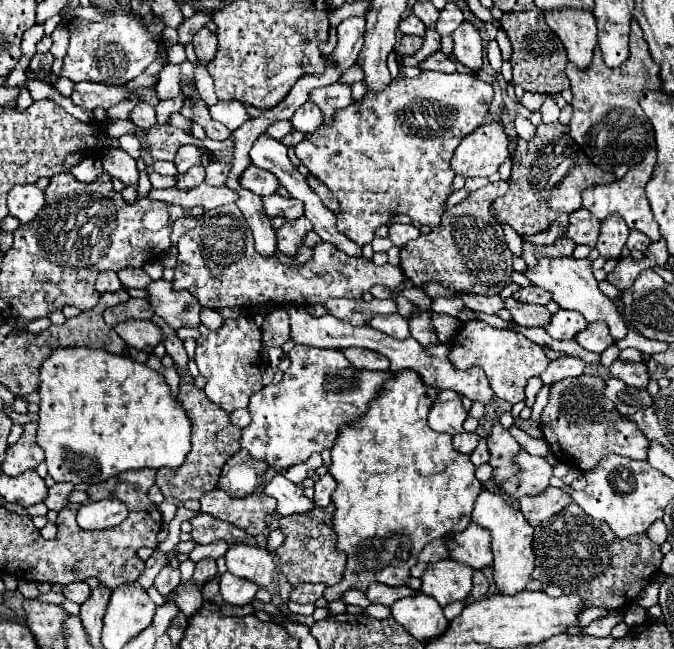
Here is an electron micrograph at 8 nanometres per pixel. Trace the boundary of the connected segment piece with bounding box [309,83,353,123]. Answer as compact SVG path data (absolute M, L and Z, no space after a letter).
M335 83L335 85L329 85L329 87L313 89L309 101L319 105L319 109L323 109L323 113L325 113L325 123L331 123L333 113L337 109L343 109L343 107L353 103L351 85L349 83Z

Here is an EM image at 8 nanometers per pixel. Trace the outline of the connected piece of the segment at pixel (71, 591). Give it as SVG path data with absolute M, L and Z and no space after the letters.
M69 583L63 587L61 593L65 595L65 599L71 599L71 601L83 605L87 601L87 597L91 595L91 589L87 583Z

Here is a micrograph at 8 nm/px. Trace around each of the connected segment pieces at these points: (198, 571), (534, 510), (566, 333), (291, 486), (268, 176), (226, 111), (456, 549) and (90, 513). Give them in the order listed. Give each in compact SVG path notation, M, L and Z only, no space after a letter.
M201 559L199 563L195 563L195 573L193 573L193 581L203 587L205 581L209 581L211 577L217 577L217 565L215 559Z
M549 487L539 497L521 497L519 499L519 511L525 515L525 519L533 527L537 527L541 521L559 513L569 503L571 503L571 497L567 497L565 491L561 491L557 487Z
M557 311L551 321L545 325L545 331L553 339L575 339L579 331L587 327L587 321L577 311Z
M277 473L273 477L273 481L269 481L265 485L265 493L277 499L277 513L279 515L307 515L315 509L313 499L307 499L303 489L291 481L287 481L281 473Z
M249 165L241 177L239 177L241 187L257 193L257 195L273 195L277 189L277 177L273 173L267 173L265 169L259 169L255 165Z
M219 101L217 105L209 107L209 113L215 121L223 123L231 131L235 131L239 125L243 125L243 121L249 119L245 105L239 101Z
M469 523L469 527L461 533L453 533L447 541L449 555L455 561L463 561L473 569L483 569L493 561L491 555L491 533L477 523Z
M103 499L97 503L81 505L77 523L81 529L109 529L127 517L127 507L119 499Z

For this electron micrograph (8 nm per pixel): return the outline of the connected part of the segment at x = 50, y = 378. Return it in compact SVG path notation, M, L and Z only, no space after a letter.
M65 347L55 349L39 369L39 421L37 443L45 451L49 475L55 481L71 483L101 483L121 471L143 467L179 467L191 451L191 421L177 399L171 395L165 379L125 355L113 355L105 349Z

